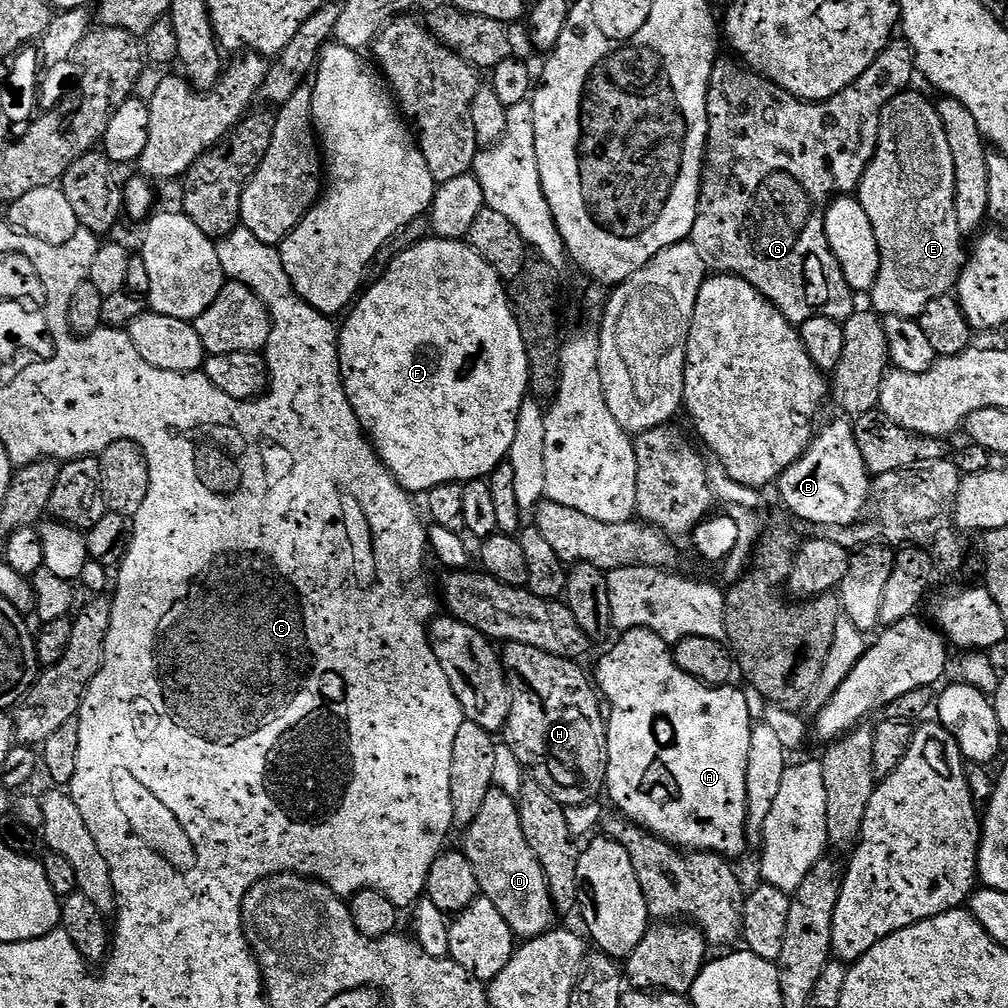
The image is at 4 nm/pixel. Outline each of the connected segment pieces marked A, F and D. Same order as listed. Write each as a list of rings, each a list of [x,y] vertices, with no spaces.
[[[630,629],[620,638],[597,662],[596,676],[594,672],[595,687],[610,709],[606,716],[606,796],[632,823],[663,836],[681,850],[716,852],[725,858],[742,855],[748,826],[746,762],[750,758],[750,734],[754,727],[743,691],[739,687],[713,686],[690,678],[674,662],[670,644],[648,629]]]
[[[437,238],[421,240],[410,250],[396,255],[387,267],[388,273],[368,293],[365,291],[355,301],[354,307],[347,313],[348,321],[345,322],[344,328],[342,324],[338,332],[340,377],[344,380],[346,398],[358,418],[360,429],[371,440],[372,447],[380,455],[380,461],[387,466],[388,473],[409,494],[417,494],[416,492],[426,494],[434,490],[434,486],[465,485],[470,480],[485,479],[491,476],[492,471],[499,464],[505,463],[510,446],[514,446],[518,410],[530,392],[528,355],[522,338],[522,330],[512,312],[509,289],[502,283],[500,275],[492,269],[490,262],[486,262],[486,258],[482,258],[482,254],[478,254],[472,249],[471,244],[464,240]]]
[[[493,787],[482,802],[482,811],[472,825],[463,833],[464,856],[474,866],[474,878],[478,878],[480,896],[498,906],[506,926],[512,935],[524,940],[532,940],[549,931],[557,923],[558,913],[552,903],[552,895],[546,882],[546,874],[522,834],[520,809],[517,801],[499,787]]]

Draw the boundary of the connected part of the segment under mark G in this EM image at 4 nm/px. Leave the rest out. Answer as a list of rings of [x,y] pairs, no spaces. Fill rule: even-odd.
[[[889,43],[888,47],[882,50],[880,57],[868,67],[866,74],[859,76],[850,86],[846,86],[846,90],[834,94],[834,98],[829,100],[817,100],[815,102],[799,100],[794,94],[782,90],[777,84],[770,82],[765,76],[759,76],[757,72],[749,70],[740,62],[735,62],[736,64],[717,62],[712,71],[710,86],[708,87],[708,146],[704,153],[704,171],[700,181],[700,201],[698,202],[696,221],[690,239],[694,246],[698,246],[698,254],[702,254],[705,269],[716,274],[737,276],[746,282],[750,282],[750,286],[754,286],[754,290],[762,293],[793,326],[798,326],[815,316],[825,316],[843,322],[851,318],[853,312],[857,311],[858,304],[852,301],[854,299],[852,287],[846,282],[846,278],[842,274],[842,266],[838,266],[838,262],[828,245],[824,219],[828,213],[828,206],[834,198],[847,196],[859,189],[864,171],[866,171],[869,162],[872,161],[876,153],[882,110],[896,95],[905,91],[911,85],[908,83],[911,82],[912,76],[914,77],[916,59],[912,57],[912,49],[908,47],[907,43],[896,43]]]

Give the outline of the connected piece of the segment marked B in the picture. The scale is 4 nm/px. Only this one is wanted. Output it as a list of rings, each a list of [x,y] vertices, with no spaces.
[[[839,418],[832,420],[824,429],[817,431],[808,443],[808,449],[805,450],[790,466],[781,474],[778,481],[780,488],[780,500],[797,516],[800,520],[805,520],[808,524],[821,524],[824,528],[831,530],[843,530],[861,523],[863,514],[870,504],[872,494],[873,477],[868,471],[866,462],[862,462],[862,450],[858,450],[858,442],[852,433],[853,421],[848,418]]]

